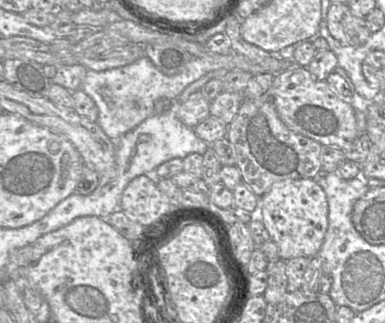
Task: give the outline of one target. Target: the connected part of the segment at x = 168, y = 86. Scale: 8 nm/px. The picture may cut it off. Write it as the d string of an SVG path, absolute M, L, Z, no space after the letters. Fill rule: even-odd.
M144 55L126 66L103 71L87 70L80 89L90 96L98 107L97 125L110 139L118 140L154 114L155 100L174 100L192 82L212 71L221 69L224 67L217 61L193 57L182 72L166 75Z

